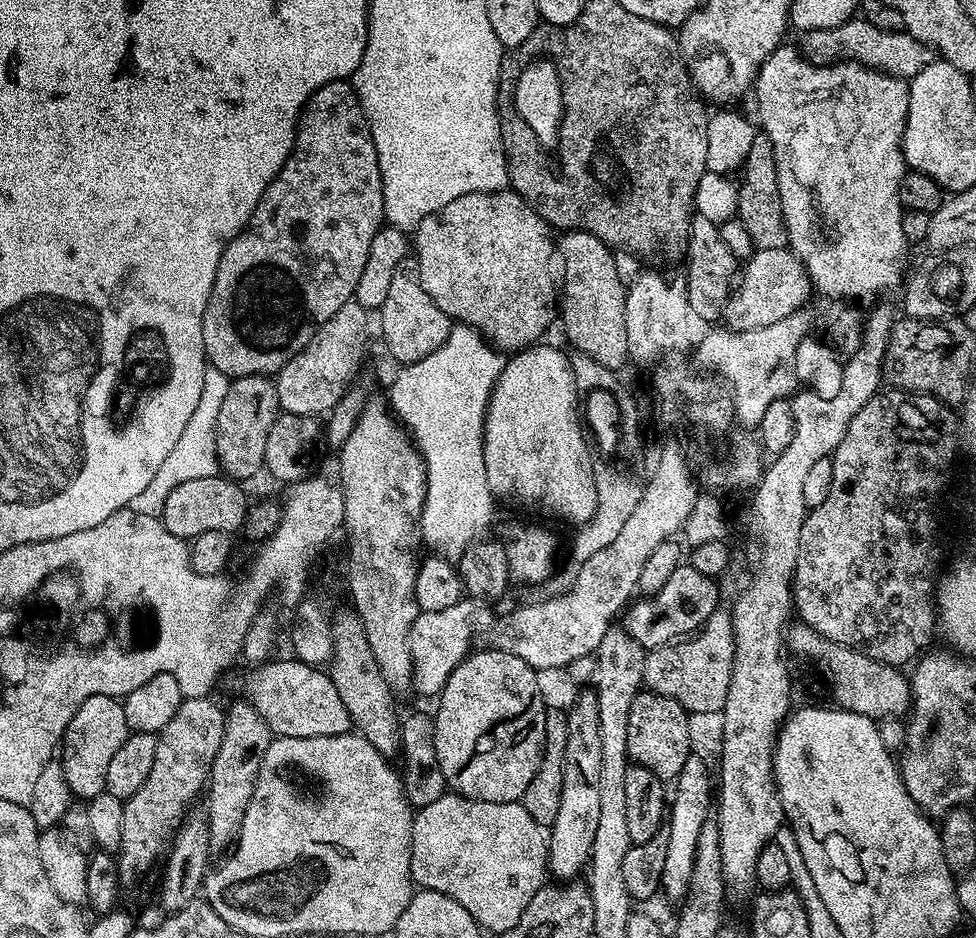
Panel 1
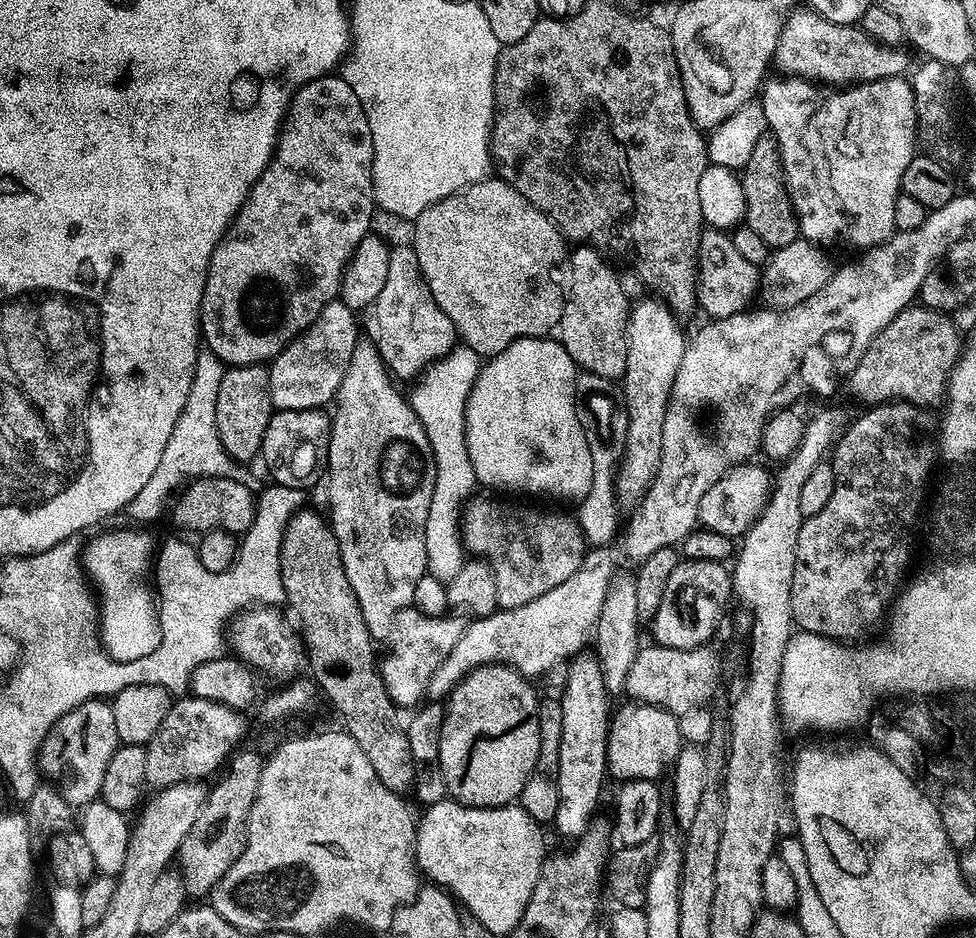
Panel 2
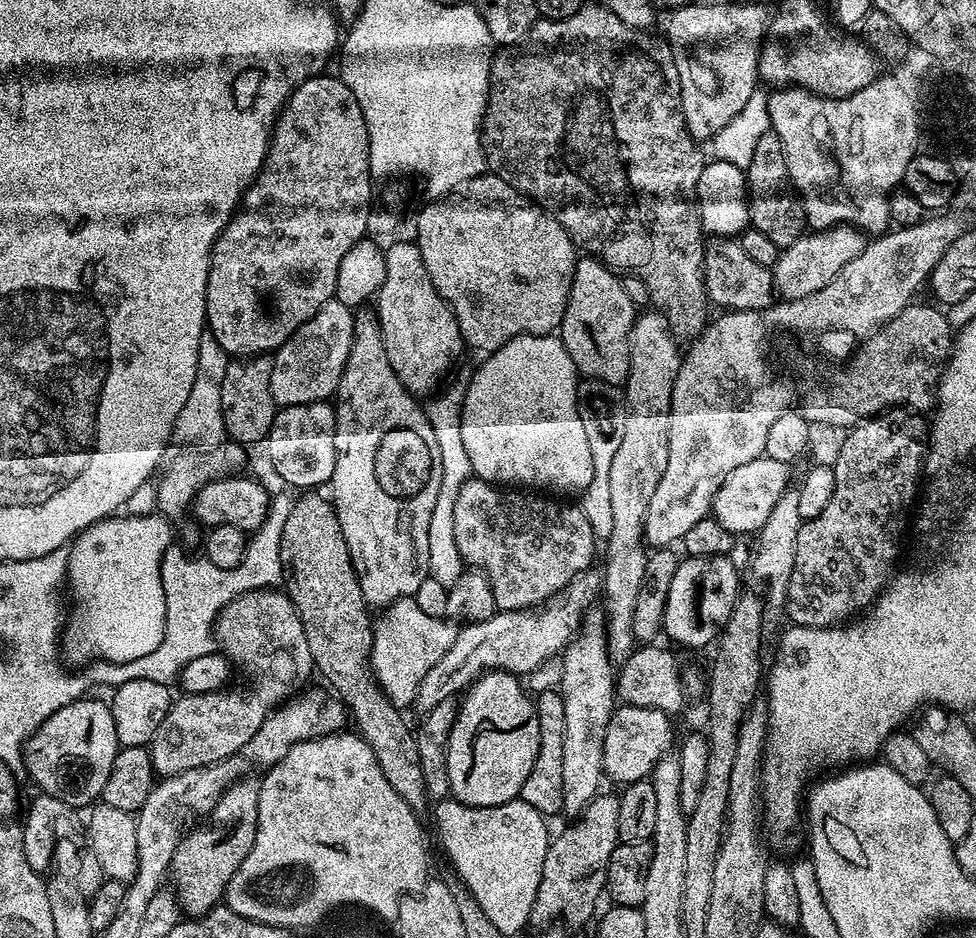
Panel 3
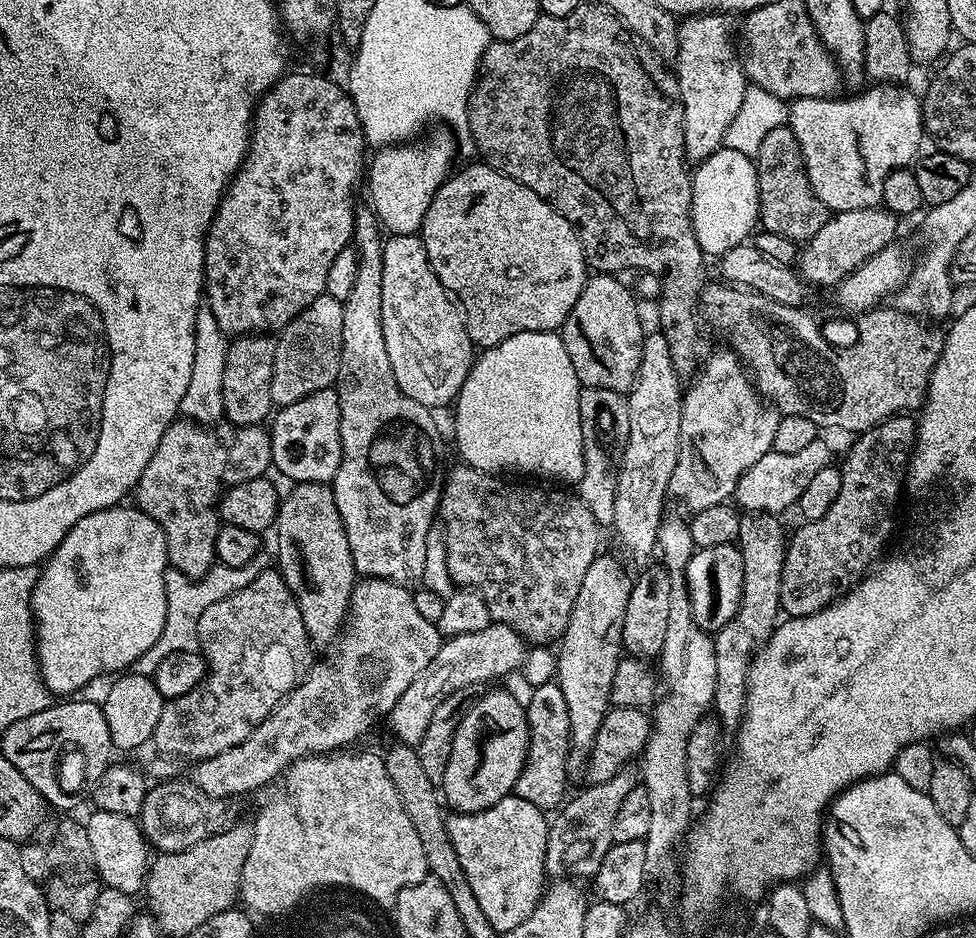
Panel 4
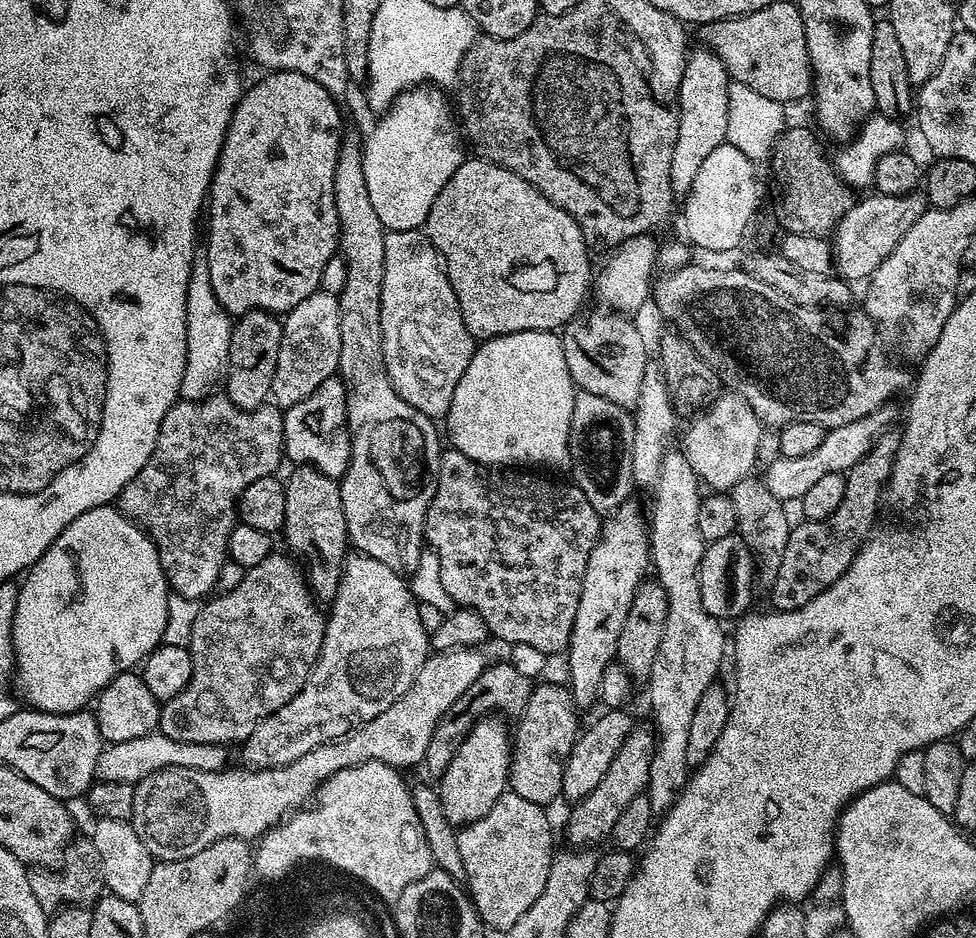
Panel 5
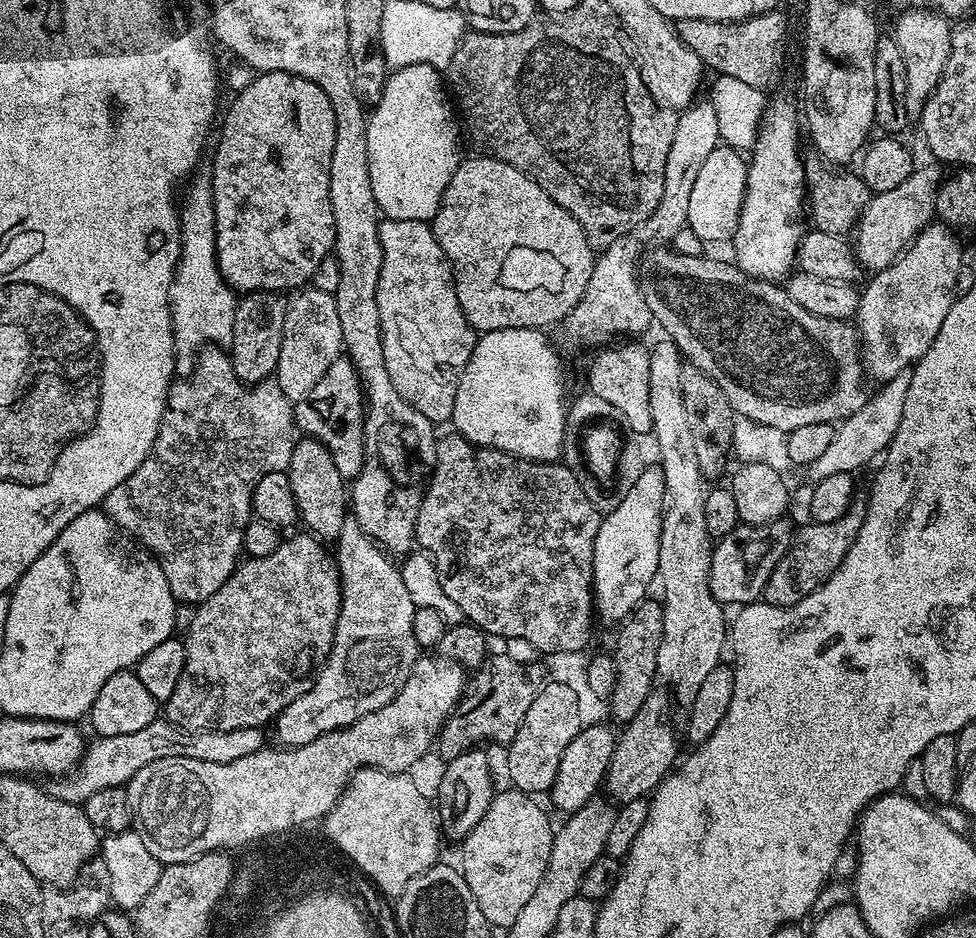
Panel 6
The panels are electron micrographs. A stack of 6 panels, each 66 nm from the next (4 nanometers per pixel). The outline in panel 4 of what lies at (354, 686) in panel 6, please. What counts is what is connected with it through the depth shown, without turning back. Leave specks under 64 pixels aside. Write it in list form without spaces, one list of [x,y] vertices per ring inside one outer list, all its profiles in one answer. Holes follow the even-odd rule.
[[[361,579],[352,587],[348,618],[344,621],[342,635],[331,645],[327,653],[329,656],[313,663],[304,681],[252,731],[250,738],[214,758],[199,761],[190,775],[191,783],[208,796],[229,798],[242,792],[252,792],[272,779],[275,781],[295,760],[304,756],[347,749],[359,736],[371,730],[372,723],[379,716],[380,719],[387,717],[398,698],[406,694],[406,686],[410,686],[410,682],[414,682],[414,678],[418,678],[418,674],[434,662],[441,643],[438,628],[418,614],[412,592],[405,585],[389,580]]]

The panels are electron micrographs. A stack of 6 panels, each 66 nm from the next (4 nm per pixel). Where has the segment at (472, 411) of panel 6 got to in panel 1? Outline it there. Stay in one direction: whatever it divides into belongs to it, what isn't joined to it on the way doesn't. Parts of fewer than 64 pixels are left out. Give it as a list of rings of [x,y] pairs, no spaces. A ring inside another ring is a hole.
[[[545,342],[537,343],[523,350],[517,351],[505,363],[504,369],[496,380],[496,385],[492,387],[492,395],[488,398],[488,412],[484,416],[484,461],[486,462],[486,482],[490,486],[493,497],[509,496],[512,500],[521,500],[524,504],[533,504],[534,507],[544,507],[546,511],[553,512],[556,516],[561,516],[564,520],[569,520],[576,526],[584,526],[597,515],[598,494],[596,493],[596,468],[592,465],[592,452],[588,449],[588,437],[586,429],[582,423],[582,412],[578,407],[578,397],[576,395],[576,379],[572,373],[571,359],[563,356],[556,348],[551,348]]]

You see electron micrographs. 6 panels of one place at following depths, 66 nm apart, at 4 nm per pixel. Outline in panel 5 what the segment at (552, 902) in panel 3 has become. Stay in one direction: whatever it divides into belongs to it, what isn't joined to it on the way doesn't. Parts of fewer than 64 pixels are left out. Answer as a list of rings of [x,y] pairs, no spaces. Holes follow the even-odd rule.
[[[634,726],[622,742],[622,747],[618,749],[618,754],[614,754],[614,762],[610,762],[610,767],[606,769],[606,774],[602,777],[602,782],[586,794],[586,798],[575,801],[571,805],[572,813],[568,816],[568,825],[564,832],[568,835],[569,845],[572,846],[596,846],[599,840],[608,840],[618,822],[619,816],[630,806],[636,796],[641,795],[647,789],[650,778],[650,762],[656,753],[656,734],[651,727],[640,728]]]

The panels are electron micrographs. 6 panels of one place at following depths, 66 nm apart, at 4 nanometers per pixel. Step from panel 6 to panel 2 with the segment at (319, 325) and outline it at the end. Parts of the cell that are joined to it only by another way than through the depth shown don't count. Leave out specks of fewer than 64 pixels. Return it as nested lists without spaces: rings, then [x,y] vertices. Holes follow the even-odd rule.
[[[331,300],[310,327],[273,358],[268,368],[273,409],[323,409],[335,401],[336,391],[338,386],[342,386],[354,348],[362,339],[356,316],[353,308],[346,306],[343,300]]]

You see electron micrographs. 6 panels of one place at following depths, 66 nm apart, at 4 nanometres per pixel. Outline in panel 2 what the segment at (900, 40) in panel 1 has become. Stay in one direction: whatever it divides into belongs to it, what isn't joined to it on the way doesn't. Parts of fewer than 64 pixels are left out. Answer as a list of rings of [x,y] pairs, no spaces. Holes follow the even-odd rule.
[[[811,10],[800,11],[793,11],[776,47],[777,57],[792,56],[791,71],[795,75],[830,86],[844,86],[849,82],[903,77],[909,71],[903,47],[885,44],[856,24],[830,22]]]

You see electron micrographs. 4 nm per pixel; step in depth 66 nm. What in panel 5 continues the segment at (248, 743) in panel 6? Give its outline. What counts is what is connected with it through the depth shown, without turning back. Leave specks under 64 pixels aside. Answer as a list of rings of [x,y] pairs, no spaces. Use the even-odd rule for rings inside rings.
[[[157,730],[142,738],[130,738],[130,742],[118,742],[101,747],[96,774],[102,780],[126,782],[134,786],[142,778],[146,778],[146,774],[154,774],[170,766],[219,772],[229,765],[228,752],[229,749],[222,744],[178,742],[174,738],[166,738]]]

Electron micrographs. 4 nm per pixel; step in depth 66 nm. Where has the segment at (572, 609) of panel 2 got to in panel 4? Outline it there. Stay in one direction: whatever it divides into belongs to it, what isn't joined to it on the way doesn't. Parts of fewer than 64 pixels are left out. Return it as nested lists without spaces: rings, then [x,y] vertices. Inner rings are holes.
[[[491,622],[478,633],[462,634],[445,639],[440,645],[438,654],[410,686],[406,686],[406,694],[398,698],[392,711],[386,717],[386,723],[392,727],[395,739],[401,744],[413,746],[420,743],[422,734],[426,734],[426,726],[430,726],[430,718],[434,718],[434,710],[438,710],[447,696],[463,693],[463,688],[471,684],[480,684],[483,680],[496,680],[499,676],[508,676],[521,667],[526,653],[526,641],[516,631],[505,624]]]

